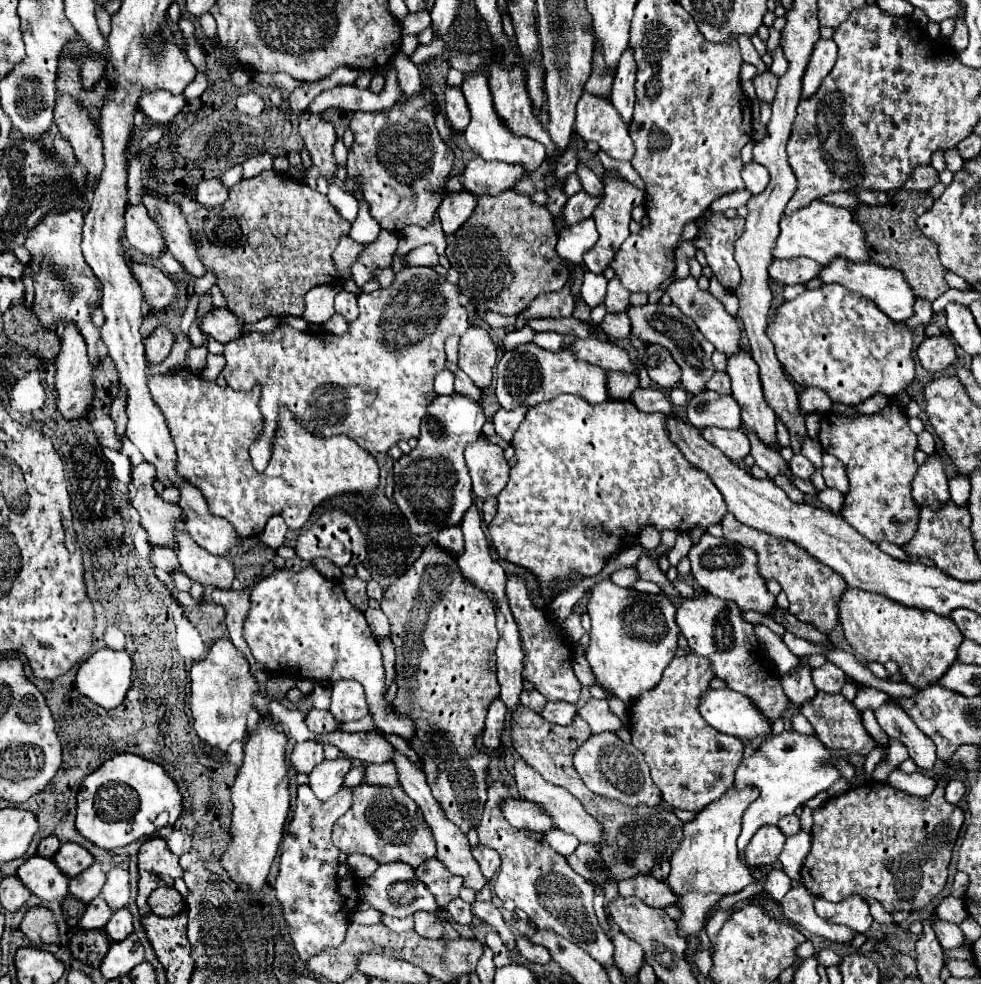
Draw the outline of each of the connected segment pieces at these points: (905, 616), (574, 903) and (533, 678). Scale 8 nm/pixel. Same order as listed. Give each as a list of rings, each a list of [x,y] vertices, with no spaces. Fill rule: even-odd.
[[[848,588],[842,600],[838,600],[838,608],[846,640],[854,646],[856,654],[864,660],[878,660],[880,664],[894,660],[900,668],[902,680],[914,688],[938,682],[958,658],[958,648],[964,636],[948,616],[922,608],[908,608],[880,594],[870,594],[858,588]]]
[[[492,782],[488,786],[484,816],[478,826],[480,844],[494,848],[502,858],[502,866],[494,882],[494,894],[500,900],[514,900],[516,906],[522,908],[532,922],[536,922],[538,928],[550,928],[566,940],[572,938],[574,944],[578,944],[602,966],[614,966],[612,940],[604,934],[592,908],[594,884],[576,874],[568,866],[566,858],[552,850],[544,836],[512,828],[502,816],[502,804],[506,798],[510,798],[510,786],[504,782]]]
[[[510,574],[506,582],[506,598],[512,610],[512,616],[518,624],[520,630],[520,640],[522,640],[522,652],[524,652],[524,680],[530,680],[540,694],[544,694],[548,700],[564,700],[570,704],[578,702],[580,696],[580,682],[572,670],[572,660],[574,660],[574,648],[568,636],[564,636],[562,626],[554,620],[548,618],[544,608],[538,608],[532,602],[532,594],[528,590],[528,582],[518,576]]]

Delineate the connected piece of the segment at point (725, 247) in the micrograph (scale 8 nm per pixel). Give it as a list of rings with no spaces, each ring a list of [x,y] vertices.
[[[712,212],[696,240],[696,246],[704,250],[708,266],[716,274],[718,282],[730,292],[734,292],[742,280],[740,268],[734,260],[734,240],[744,232],[744,224],[744,218],[728,220],[720,212]]]

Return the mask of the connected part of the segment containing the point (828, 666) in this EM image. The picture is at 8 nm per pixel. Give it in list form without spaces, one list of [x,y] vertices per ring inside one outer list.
[[[826,662],[824,666],[812,670],[812,680],[818,690],[828,692],[828,694],[840,694],[846,682],[846,674],[836,664]]]

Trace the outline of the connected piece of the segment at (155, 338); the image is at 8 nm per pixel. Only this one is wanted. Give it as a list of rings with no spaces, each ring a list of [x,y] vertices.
[[[158,326],[146,340],[144,340],[144,346],[146,346],[146,352],[148,352],[148,362],[152,364],[160,364],[172,350],[174,346],[174,338],[176,334],[168,328],[168,326]]]

